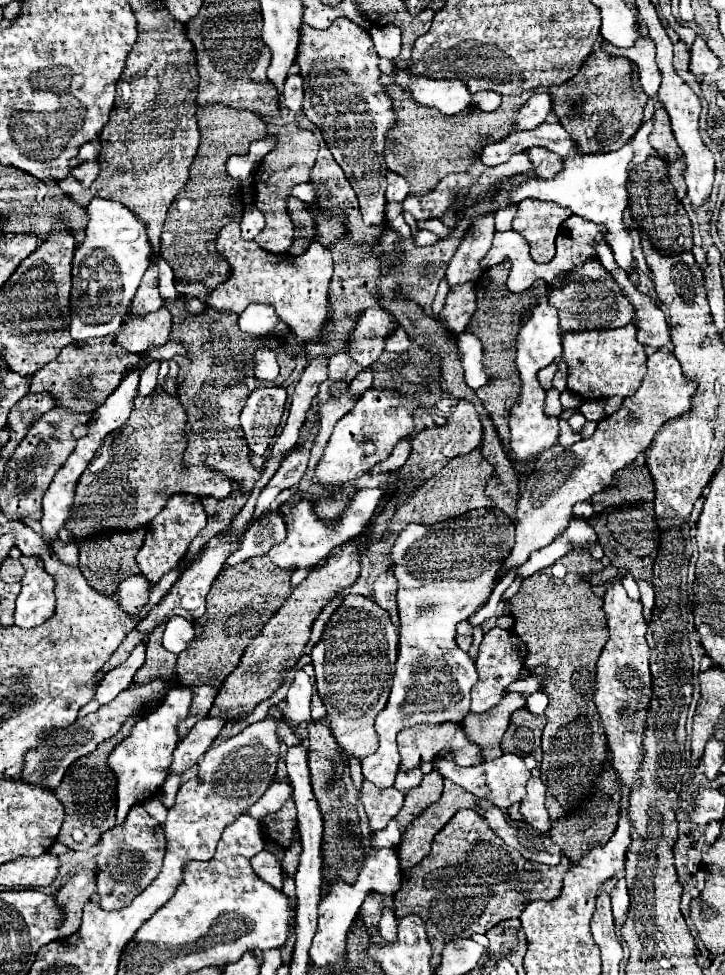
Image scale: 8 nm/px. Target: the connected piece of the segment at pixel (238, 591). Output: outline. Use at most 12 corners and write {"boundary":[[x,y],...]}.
{"boundary":[[268,556],[224,568],[178,654],[220,688],[290,592]]}

